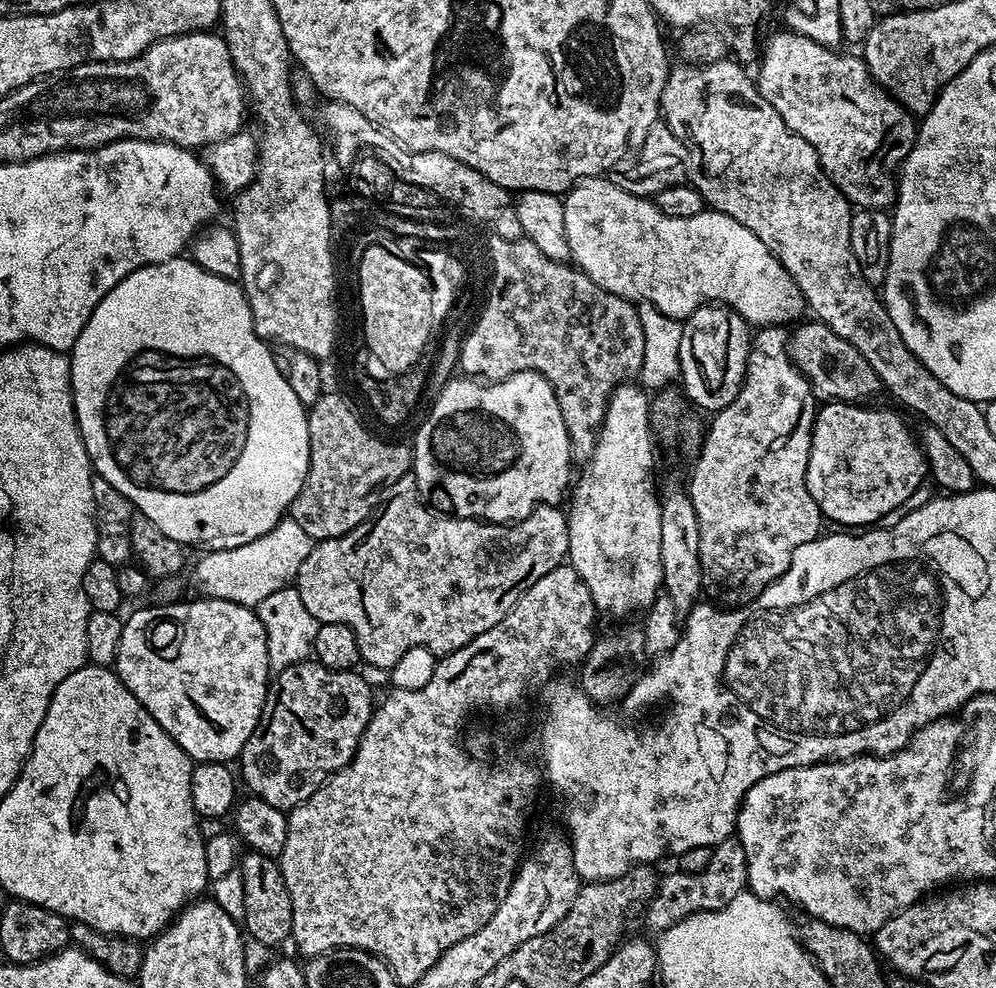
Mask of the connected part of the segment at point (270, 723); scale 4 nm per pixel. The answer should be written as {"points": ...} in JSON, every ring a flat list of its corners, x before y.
{"points":[[315,662,295,664,275,673,274,703,264,707,254,734,242,746,238,757,238,776,253,796,261,796,270,806,291,810,298,807,330,776,352,761,358,742,372,717,372,688,359,676,359,671,339,672]]}

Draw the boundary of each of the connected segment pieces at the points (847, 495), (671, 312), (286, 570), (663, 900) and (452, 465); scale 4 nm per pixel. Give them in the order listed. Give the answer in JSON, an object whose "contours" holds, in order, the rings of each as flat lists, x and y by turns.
{"contours":[[[856,402,825,403,817,411,816,423,812,425,812,445,808,451,806,486,810,490,810,498,814,498,820,507,825,521,833,520,836,526,847,526,852,530,879,525,883,516,890,515,895,508,903,509,903,504,919,490,924,476,926,480,929,475,924,451,914,432,908,429,907,422,888,408,868,407,872,406,861,406]],[[604,176,577,180,563,202,571,263,610,294,653,304,662,314,681,322,706,302,733,308,752,326,788,326,805,315,804,296,794,278,790,278,778,258,768,252,762,238,726,214,705,210,694,214,694,218,670,218,670,214,662,214,651,199,630,194]],[[290,518,279,520,262,538,246,542,246,546,234,546,234,550,205,551,196,564,196,584,205,597,213,600,225,600,255,609,262,598,267,598,276,591,289,587,295,581,302,562,312,549,313,540,298,522]],[[735,838,723,840,712,848,712,857,704,872,681,872,673,870,669,876,661,875,656,885,656,893,647,901,648,924,655,930,669,928,692,912,713,912,725,908,738,894,748,887,746,870,746,850]],[[519,372,505,380,499,379,495,382,481,382,476,378,460,378,464,380,452,380,436,396,436,401,432,404,432,409,428,412,428,417,420,424,420,429,416,432,416,441,411,441,412,449,412,470,410,475,416,479,416,491,421,497,437,496,440,500,445,500,449,504,451,511,455,515,467,520,485,520,488,524,517,524,522,518,526,518,540,504,559,505,560,499,565,499,570,488,570,481,573,479,572,467,574,461,570,450,570,434,566,434,566,422,562,422,562,410,558,410,558,398,542,378,542,374,537,372]]]}

